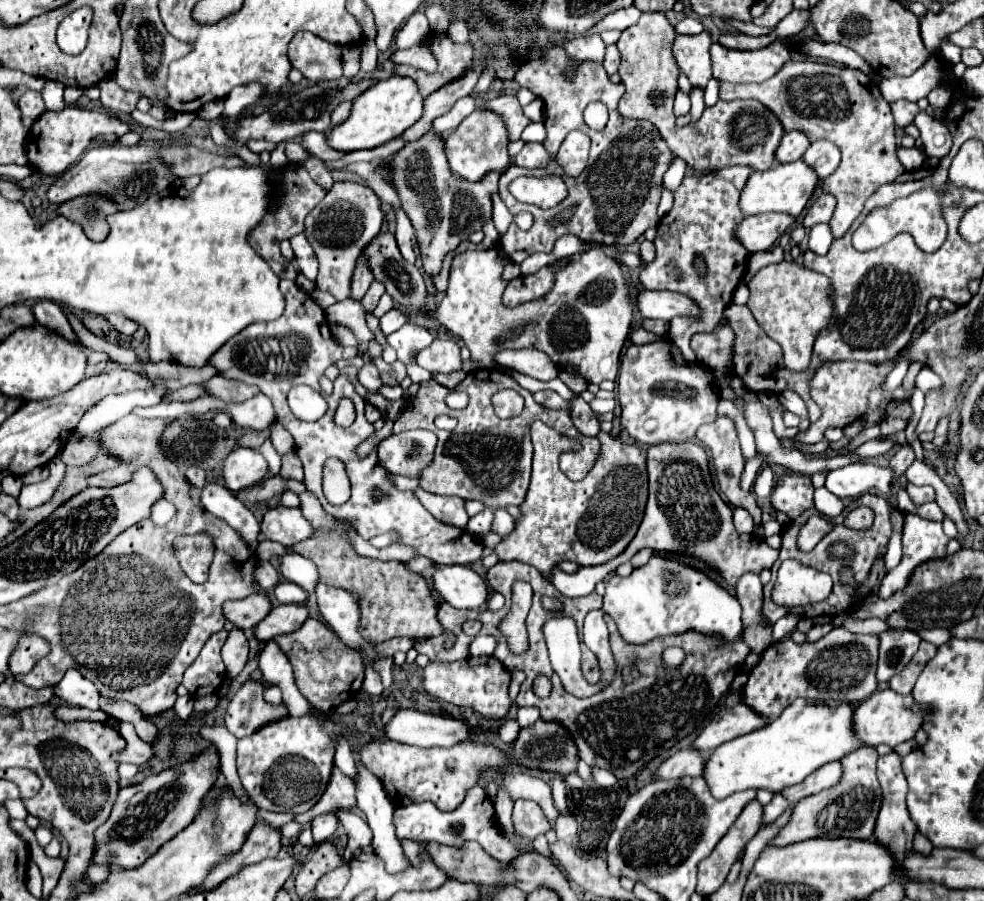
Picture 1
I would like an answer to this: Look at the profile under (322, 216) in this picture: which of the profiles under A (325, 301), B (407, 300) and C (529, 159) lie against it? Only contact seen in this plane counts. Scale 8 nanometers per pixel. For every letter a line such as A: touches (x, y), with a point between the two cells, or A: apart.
A: touches (328, 292)
B: touches (366, 245)
C: apart

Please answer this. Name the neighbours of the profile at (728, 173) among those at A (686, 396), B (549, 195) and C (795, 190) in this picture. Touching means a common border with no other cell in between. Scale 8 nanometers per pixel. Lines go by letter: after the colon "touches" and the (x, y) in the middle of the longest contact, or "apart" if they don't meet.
A: touches (679, 349)
B: apart
C: touches (741, 195)

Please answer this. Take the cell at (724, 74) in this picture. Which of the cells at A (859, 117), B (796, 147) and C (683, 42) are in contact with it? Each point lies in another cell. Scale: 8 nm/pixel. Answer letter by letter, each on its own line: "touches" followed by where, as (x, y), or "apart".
A: touches (758, 82)
B: apart
C: touches (710, 59)

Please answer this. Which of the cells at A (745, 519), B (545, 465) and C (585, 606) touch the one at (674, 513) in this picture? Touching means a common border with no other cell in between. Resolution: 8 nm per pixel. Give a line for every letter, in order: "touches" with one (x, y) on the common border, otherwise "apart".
A: touches (734, 525)
B: touches (640, 521)
C: touches (580, 596)

